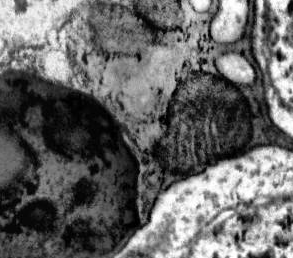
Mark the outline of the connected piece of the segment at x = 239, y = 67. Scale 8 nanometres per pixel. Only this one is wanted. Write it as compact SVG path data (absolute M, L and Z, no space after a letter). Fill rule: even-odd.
M225 49L221 55L217 55L215 67L227 81L235 85L251 85L255 81L253 65L233 49Z

